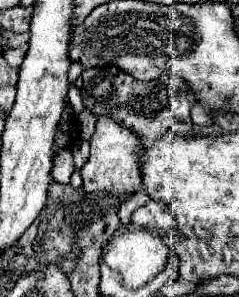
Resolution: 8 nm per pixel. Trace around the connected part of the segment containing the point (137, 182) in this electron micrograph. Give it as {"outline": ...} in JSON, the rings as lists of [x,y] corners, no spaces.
{"outline":[[[102,116],[96,122],[96,132],[92,134],[90,140],[90,158],[80,170],[84,180],[84,192],[108,194],[112,198],[122,198],[138,192],[142,186],[142,176],[138,170],[140,150],[142,150],[142,140],[138,136],[132,136],[126,128],[120,128],[114,120]]]}

